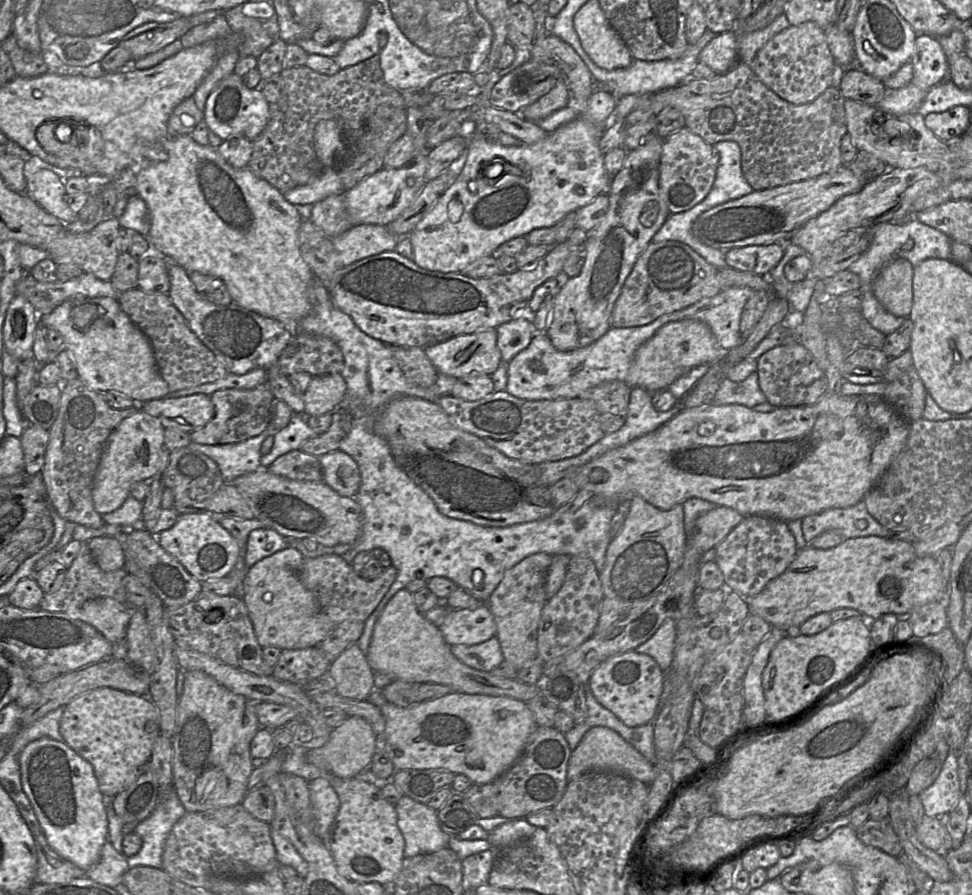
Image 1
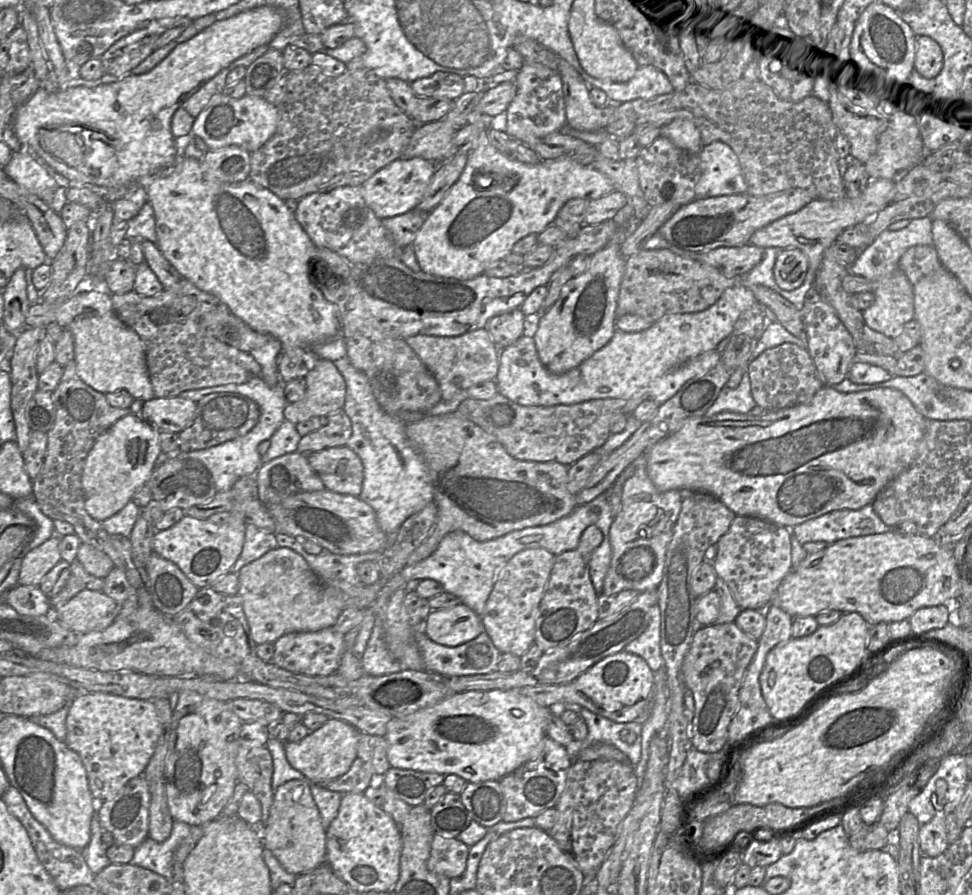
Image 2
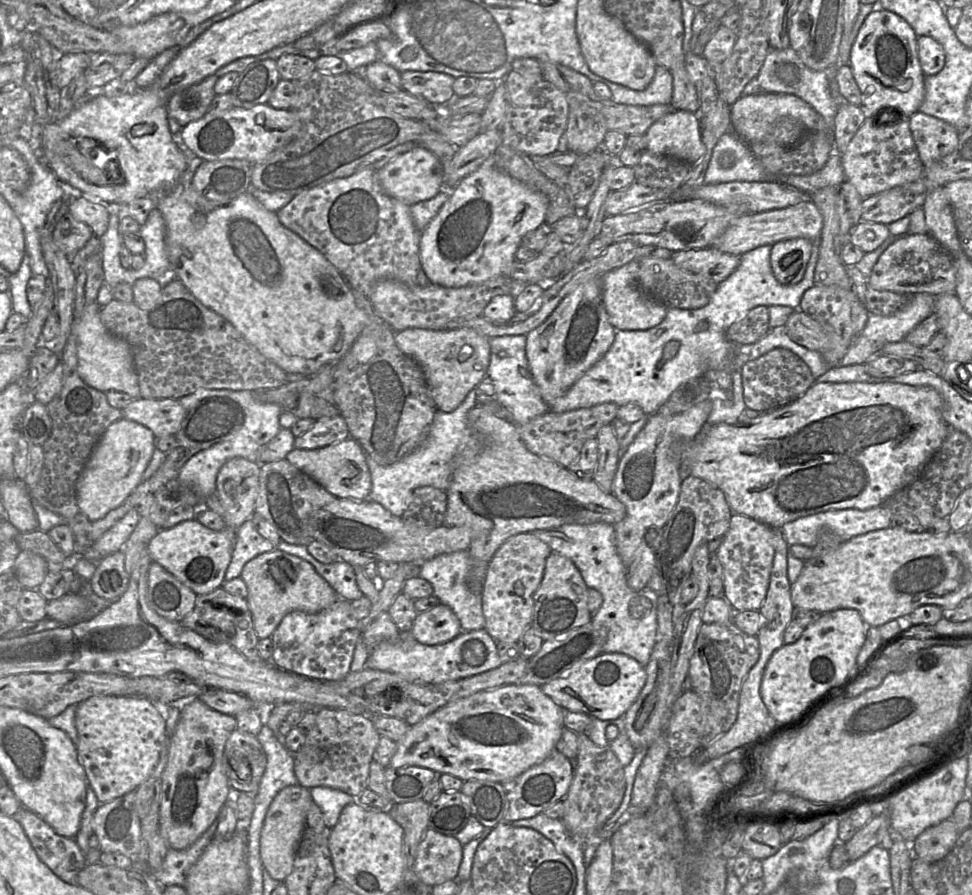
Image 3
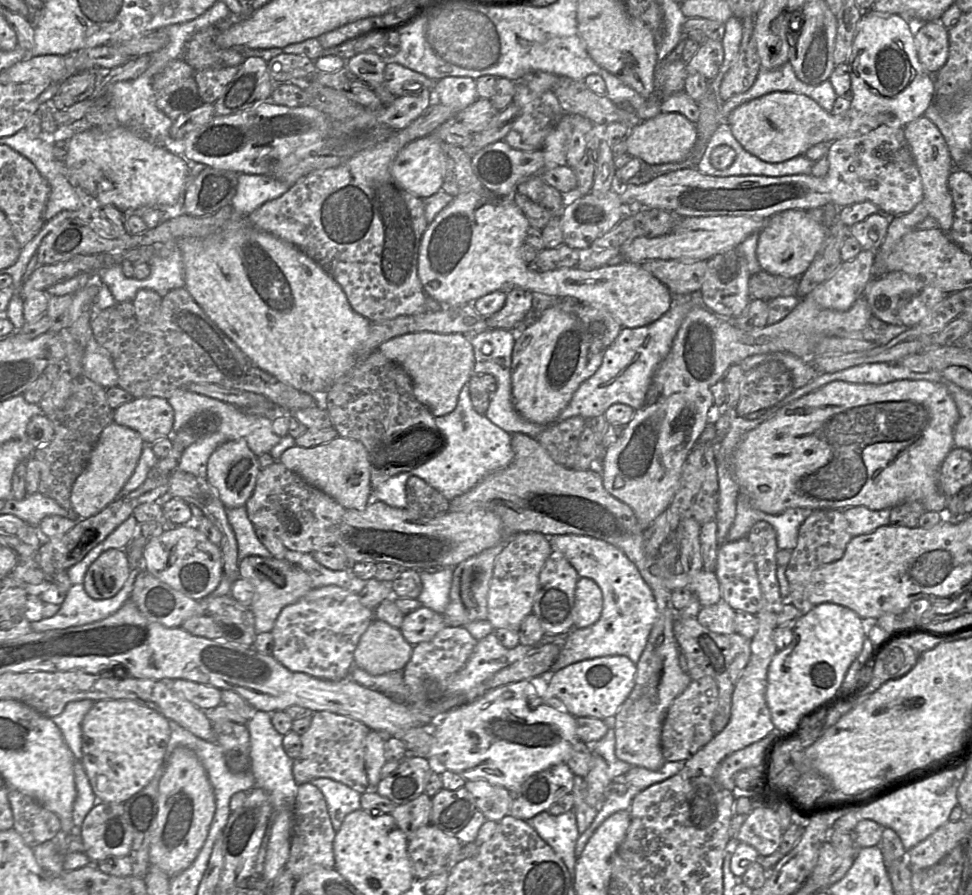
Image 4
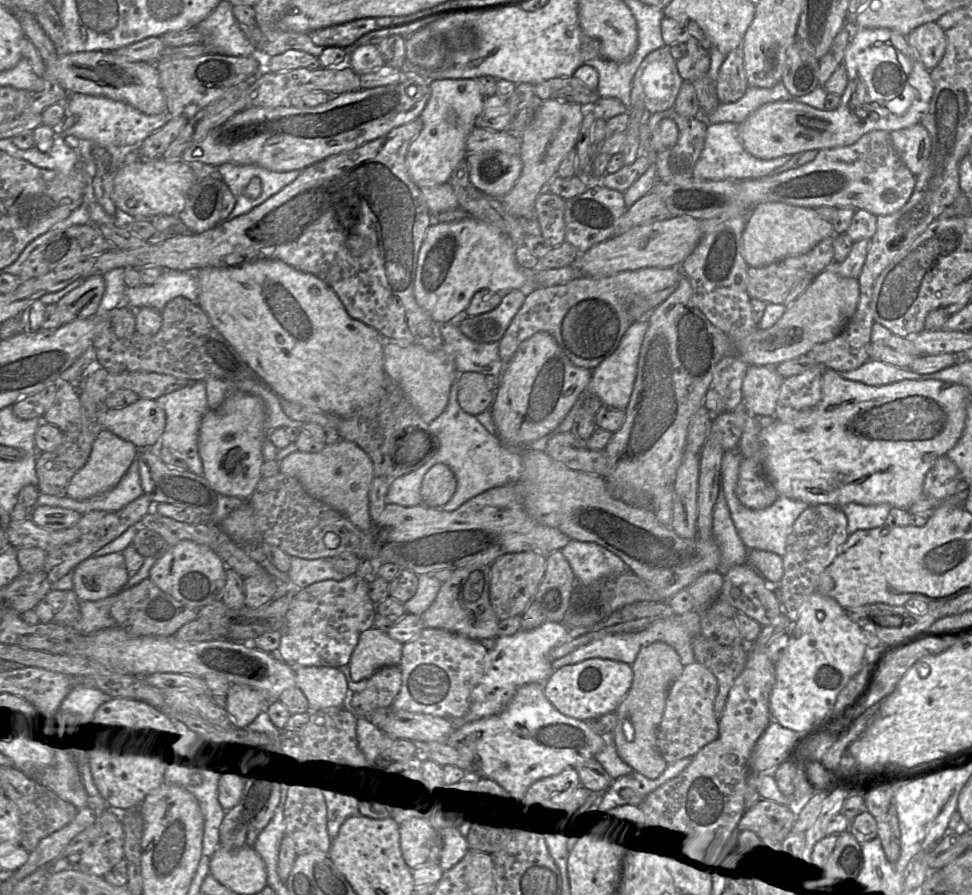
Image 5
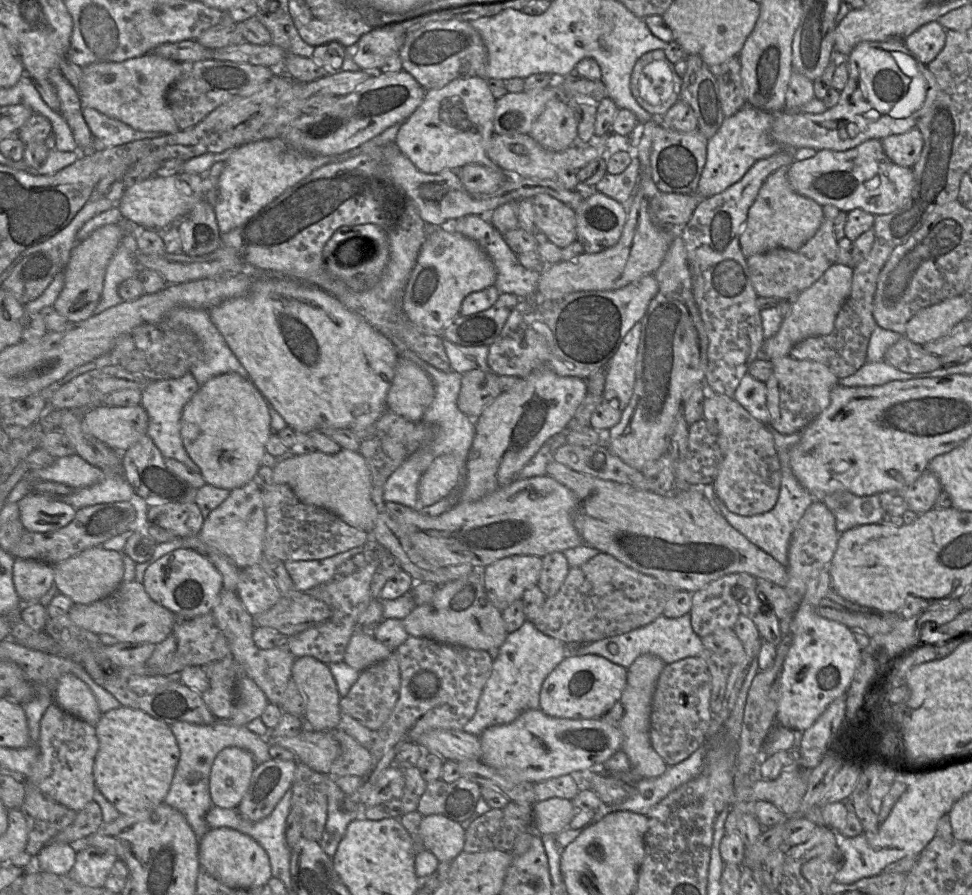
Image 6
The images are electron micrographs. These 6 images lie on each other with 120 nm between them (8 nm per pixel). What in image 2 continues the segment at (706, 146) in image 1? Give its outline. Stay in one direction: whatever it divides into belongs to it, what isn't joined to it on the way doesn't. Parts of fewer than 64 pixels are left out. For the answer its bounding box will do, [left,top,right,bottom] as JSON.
[636,137,702,207]

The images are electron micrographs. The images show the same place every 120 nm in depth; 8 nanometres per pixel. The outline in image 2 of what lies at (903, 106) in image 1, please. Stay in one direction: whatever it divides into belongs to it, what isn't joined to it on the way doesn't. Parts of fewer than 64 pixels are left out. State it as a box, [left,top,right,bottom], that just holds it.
[915,37,944,81]

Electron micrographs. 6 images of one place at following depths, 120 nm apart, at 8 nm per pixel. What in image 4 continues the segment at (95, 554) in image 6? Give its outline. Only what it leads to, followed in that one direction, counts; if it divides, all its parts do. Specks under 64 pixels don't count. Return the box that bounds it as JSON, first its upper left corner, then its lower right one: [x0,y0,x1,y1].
[83,549,130,599]

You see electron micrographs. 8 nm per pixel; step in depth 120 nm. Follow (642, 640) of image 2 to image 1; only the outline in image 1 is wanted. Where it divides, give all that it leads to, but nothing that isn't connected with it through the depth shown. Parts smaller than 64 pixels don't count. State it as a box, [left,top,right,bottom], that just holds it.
[635,619,676,672]

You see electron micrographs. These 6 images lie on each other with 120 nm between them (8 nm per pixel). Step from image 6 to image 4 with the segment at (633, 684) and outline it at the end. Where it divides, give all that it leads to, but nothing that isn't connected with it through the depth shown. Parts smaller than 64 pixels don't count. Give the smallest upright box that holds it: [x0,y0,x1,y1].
[612,607,692,771]

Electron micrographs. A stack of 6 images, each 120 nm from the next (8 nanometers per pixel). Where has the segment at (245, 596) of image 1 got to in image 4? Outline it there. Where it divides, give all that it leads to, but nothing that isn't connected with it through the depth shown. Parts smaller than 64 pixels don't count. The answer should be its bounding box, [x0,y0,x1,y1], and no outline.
[238,556,313,633]

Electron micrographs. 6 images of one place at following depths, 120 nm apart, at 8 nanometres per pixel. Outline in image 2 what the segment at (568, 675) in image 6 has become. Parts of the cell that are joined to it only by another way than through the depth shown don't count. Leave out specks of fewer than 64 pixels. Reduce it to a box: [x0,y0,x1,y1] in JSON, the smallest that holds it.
[512,651,654,723]

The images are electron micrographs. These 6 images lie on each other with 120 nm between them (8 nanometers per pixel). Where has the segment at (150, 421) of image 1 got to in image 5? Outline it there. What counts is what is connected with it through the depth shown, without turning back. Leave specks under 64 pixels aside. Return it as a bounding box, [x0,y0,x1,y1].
[67,429,138,500]

